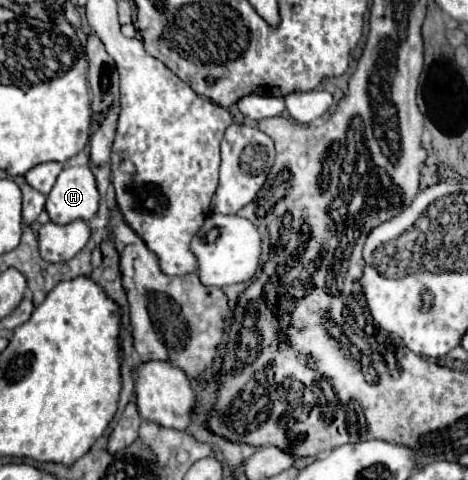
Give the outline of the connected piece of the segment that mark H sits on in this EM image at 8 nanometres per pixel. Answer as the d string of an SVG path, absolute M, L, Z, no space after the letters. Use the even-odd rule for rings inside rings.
M66 165L46 197L46 211L56 225L66 225L74 219L88 221L98 211L98 201L92 169L88 165Z

